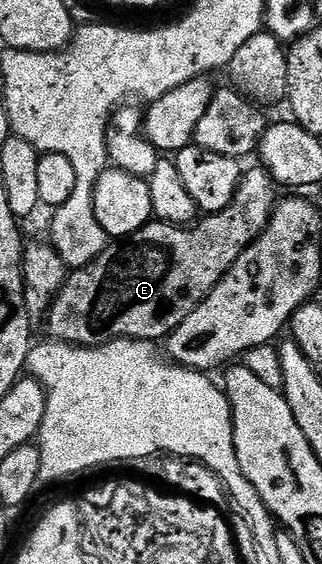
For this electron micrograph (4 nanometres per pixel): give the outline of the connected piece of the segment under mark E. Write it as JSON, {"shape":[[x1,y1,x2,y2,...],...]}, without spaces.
{"shape":[[255,168,241,176,234,199,222,212,201,216,187,227,153,220,131,237,109,243,98,259,75,270,48,309,49,334,78,345,105,345,119,337,153,343,167,338,268,226,278,189,265,169]]}

